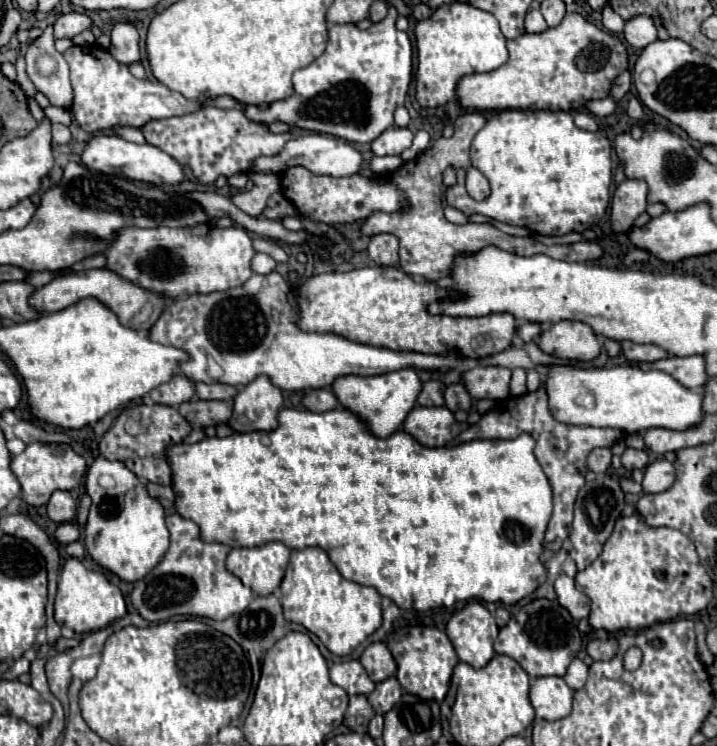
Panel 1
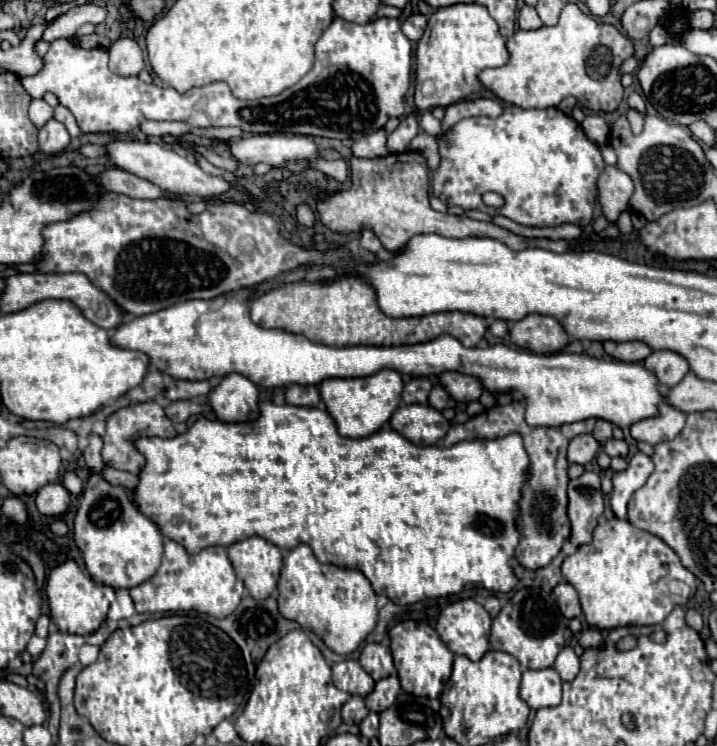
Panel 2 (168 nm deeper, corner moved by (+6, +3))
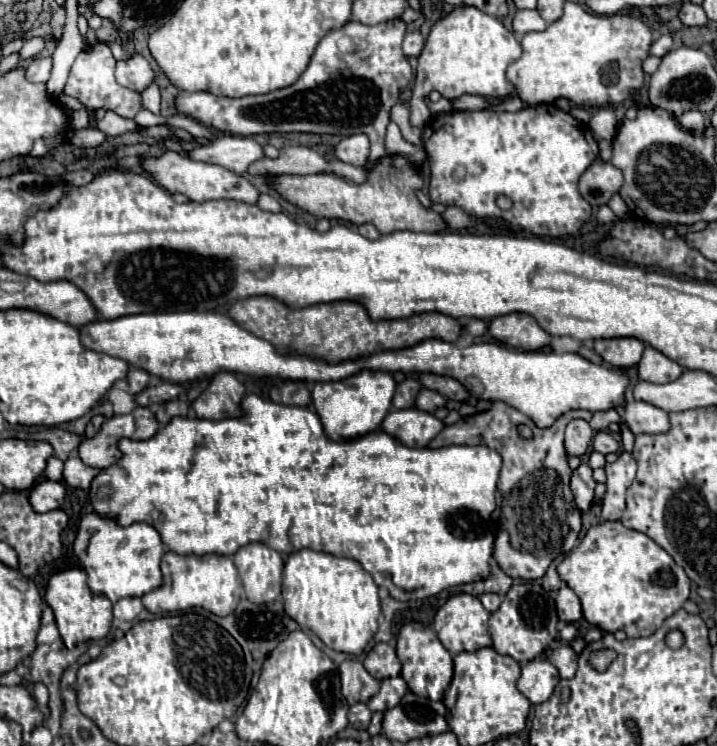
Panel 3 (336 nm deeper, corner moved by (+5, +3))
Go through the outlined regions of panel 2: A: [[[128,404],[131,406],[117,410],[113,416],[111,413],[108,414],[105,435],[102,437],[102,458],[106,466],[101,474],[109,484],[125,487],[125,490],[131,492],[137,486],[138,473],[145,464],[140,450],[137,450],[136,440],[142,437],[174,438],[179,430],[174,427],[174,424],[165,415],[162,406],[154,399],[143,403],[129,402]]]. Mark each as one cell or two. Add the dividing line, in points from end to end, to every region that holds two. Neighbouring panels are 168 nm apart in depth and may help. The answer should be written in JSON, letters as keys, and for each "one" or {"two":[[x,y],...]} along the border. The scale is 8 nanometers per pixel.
{"A":{"two":[[106,466],[111,465],[137,474]]}}

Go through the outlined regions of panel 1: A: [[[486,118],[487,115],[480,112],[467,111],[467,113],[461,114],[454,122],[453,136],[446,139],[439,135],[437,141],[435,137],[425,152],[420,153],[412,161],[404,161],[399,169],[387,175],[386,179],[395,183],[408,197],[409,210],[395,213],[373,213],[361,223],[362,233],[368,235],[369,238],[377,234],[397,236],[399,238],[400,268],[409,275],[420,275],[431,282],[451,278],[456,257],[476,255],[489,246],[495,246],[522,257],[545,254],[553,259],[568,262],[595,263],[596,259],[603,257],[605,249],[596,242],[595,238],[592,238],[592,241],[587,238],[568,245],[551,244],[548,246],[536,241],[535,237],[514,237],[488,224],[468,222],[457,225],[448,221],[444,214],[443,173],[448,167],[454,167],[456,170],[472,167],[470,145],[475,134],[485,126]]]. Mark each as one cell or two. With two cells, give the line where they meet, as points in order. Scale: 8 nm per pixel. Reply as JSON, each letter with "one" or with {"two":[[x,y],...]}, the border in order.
{"A":"one"}

